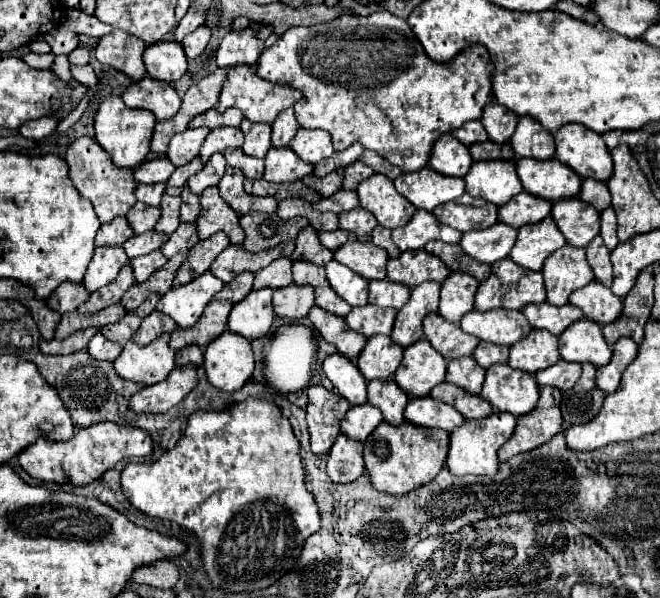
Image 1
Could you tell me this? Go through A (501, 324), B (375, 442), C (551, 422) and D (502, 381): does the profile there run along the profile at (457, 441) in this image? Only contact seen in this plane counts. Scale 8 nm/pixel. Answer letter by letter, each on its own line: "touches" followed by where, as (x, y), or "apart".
A: apart
B: touches (447, 450)
C: touches (507, 440)
D: touches (506, 411)

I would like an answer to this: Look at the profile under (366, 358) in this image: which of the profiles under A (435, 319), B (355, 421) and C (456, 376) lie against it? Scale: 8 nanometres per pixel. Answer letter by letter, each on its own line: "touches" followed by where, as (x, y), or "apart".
A: apart
B: apart
C: apart

